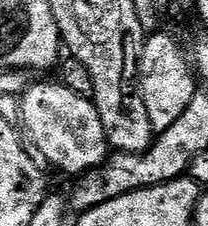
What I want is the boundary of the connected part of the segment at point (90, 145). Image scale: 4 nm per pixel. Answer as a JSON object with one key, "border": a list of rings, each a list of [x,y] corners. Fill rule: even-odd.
{"border":[[[35,82],[22,94],[19,105],[21,124],[33,143],[31,146],[54,166],[64,169],[68,165],[72,176],[78,177],[109,157],[104,125],[91,98],[76,95],[61,83]]]}

